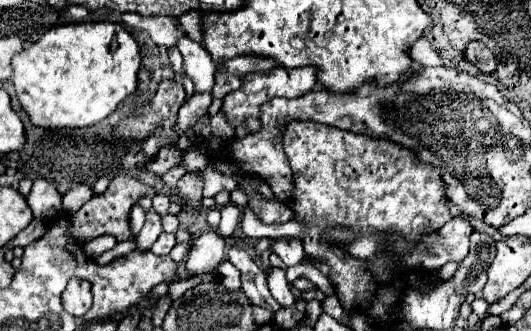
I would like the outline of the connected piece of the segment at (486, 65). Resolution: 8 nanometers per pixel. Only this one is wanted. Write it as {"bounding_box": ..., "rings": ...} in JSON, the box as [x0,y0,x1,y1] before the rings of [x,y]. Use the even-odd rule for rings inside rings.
{"bounding_box":[465,42,497,74],"rings":[[[469,42],[467,50],[465,50],[465,58],[479,68],[481,74],[493,74],[497,68],[497,60],[493,56],[493,52],[489,48],[485,48],[485,44],[481,42]]]}

